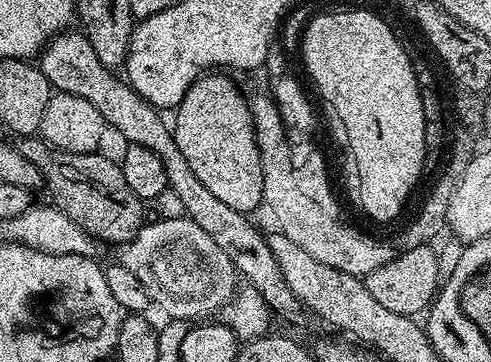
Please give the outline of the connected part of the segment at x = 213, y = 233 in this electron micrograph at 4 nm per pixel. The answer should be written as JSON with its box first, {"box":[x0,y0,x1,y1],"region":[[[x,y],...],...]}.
{"box":[38,32,306,322],"region":[[[61,32],[55,38],[48,39],[44,43],[43,50],[38,55],[38,65],[40,71],[46,76],[46,80],[52,85],[53,91],[69,94],[70,96],[82,96],[82,100],[90,100],[94,108],[104,118],[109,127],[112,126],[125,139],[125,143],[150,148],[158,160],[162,160],[162,168],[166,170],[166,180],[168,189],[178,192],[178,197],[182,199],[182,205],[186,207],[186,215],[198,224],[198,228],[203,228],[230,256],[230,260],[236,265],[239,277],[249,286],[253,286],[262,296],[262,300],[268,306],[273,315],[276,314],[284,322],[300,322],[306,316],[306,310],[301,302],[295,298],[294,293],[287,287],[286,280],[283,279],[282,269],[279,268],[274,258],[273,252],[268,247],[268,239],[256,228],[249,215],[238,212],[234,208],[229,208],[218,200],[190,172],[190,164],[186,161],[186,156],[178,149],[176,137],[171,132],[169,123],[164,123],[161,111],[155,106],[132,91],[123,77],[115,71],[106,68],[102,60],[94,53],[94,48],[90,48],[90,40],[84,33]]]}

